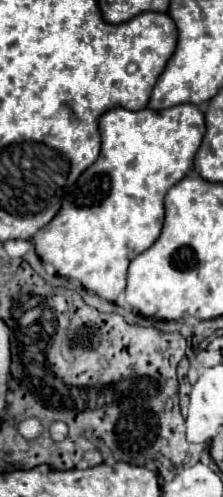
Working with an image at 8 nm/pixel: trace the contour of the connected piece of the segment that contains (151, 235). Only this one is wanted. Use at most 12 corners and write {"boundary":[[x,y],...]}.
{"boundary":[[193,104],[113,108],[35,250],[105,300],[161,236]]}

